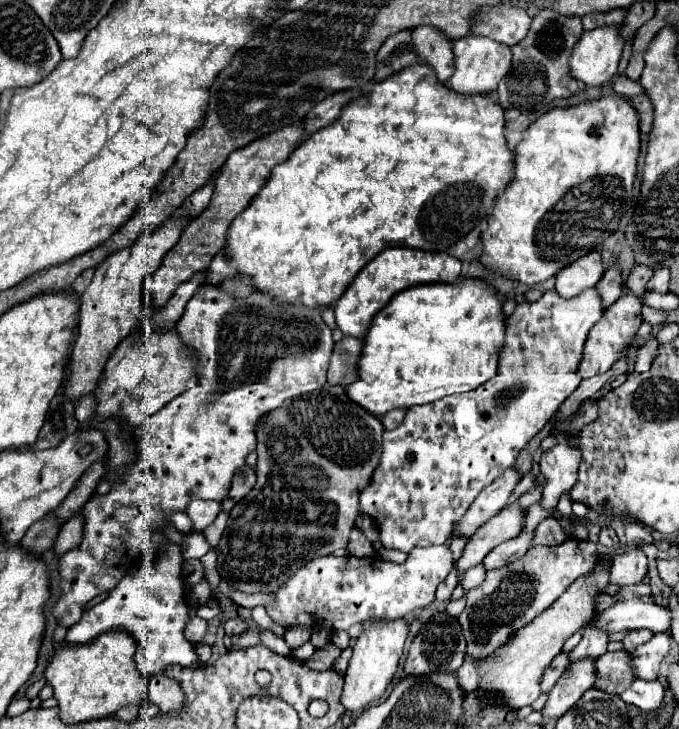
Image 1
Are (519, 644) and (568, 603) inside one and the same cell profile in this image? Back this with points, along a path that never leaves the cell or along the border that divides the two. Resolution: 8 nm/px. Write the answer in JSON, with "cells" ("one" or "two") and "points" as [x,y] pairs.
{"cells":"one","points":[[557,610]]}

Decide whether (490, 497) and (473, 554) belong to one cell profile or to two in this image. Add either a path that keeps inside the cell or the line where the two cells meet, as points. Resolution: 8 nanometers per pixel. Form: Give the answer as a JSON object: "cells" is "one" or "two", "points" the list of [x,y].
{"cells":"two","points":[[470,537],[474,536],[475,532],[480,527],[483,527],[483,524],[487,523],[487,520],[490,520],[499,510],[505,507]]}

